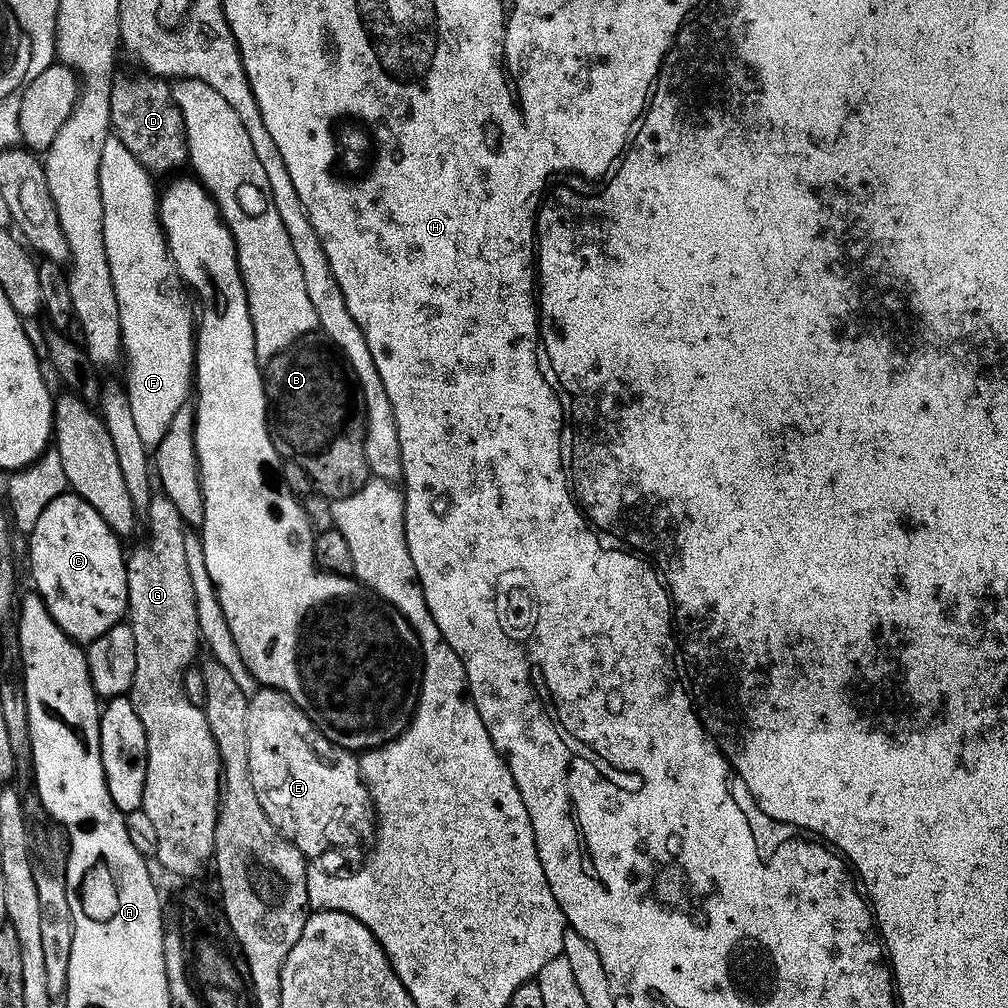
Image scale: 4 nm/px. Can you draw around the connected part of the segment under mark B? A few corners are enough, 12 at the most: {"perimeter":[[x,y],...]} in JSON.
{"perimeter":[[307,332],[267,361],[268,433],[329,501],[370,479],[364,399]]}

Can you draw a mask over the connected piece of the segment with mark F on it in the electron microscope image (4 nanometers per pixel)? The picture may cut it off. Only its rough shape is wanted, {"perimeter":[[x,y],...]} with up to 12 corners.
{"perimeter":[[110,138],[102,234],[142,442],[194,388],[153,177]]}

